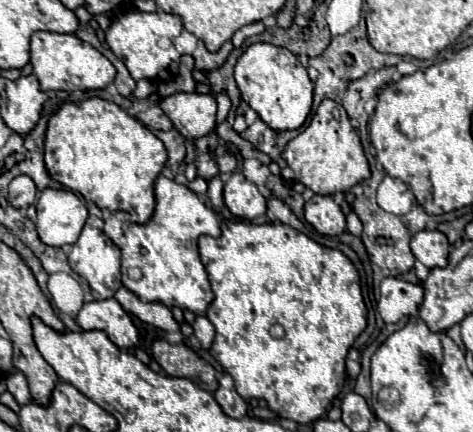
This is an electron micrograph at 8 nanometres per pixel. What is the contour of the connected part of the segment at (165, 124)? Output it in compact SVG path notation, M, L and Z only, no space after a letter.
M152 104L146 112L140 112L136 118L138 118L140 122L144 122L144 124L146 124L148 128L152 128L152 130L170 130L170 128L172 128L170 118L160 110L158 104Z

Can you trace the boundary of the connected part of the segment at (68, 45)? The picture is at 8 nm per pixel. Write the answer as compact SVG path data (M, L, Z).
M34 32L30 40L30 62L42 90L100 90L106 88L116 76L116 68L110 64L110 60L92 44L74 34Z

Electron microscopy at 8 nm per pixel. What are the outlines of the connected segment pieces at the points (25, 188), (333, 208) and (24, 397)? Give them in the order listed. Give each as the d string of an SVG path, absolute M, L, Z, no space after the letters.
M16 176L10 182L10 194L8 194L8 202L10 206L18 208L18 210L26 210L30 204L34 204L36 200L36 184L30 176Z
M312 196L304 206L304 218L326 236L338 236L346 230L346 216L332 196Z
M20 370L16 372L10 372L10 376L6 378L6 386L8 386L8 392L16 398L16 402L22 406L24 402L30 400L30 390L28 390L28 382L24 378L24 374Z

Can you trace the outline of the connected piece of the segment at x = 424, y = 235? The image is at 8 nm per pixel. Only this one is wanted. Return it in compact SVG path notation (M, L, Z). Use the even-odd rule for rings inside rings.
M422 230L412 236L412 254L416 260L420 260L426 268L436 268L436 266L446 266L448 264L448 252L450 252L450 242L446 234L440 230Z

